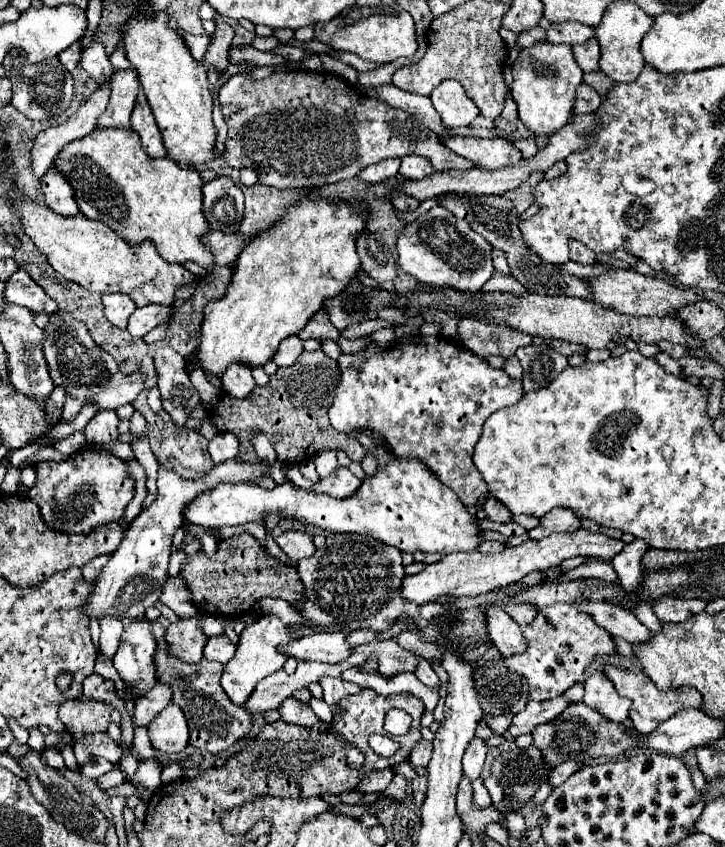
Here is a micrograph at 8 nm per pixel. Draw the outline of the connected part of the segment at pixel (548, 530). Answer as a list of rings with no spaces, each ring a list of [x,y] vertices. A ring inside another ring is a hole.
[[[557,507],[557,509],[553,509],[541,517],[539,527],[531,529],[529,537],[531,539],[543,539],[543,537],[549,537],[551,533],[563,533],[563,531],[573,533],[579,527],[581,527],[581,519],[575,513],[571,513],[571,509]]]

